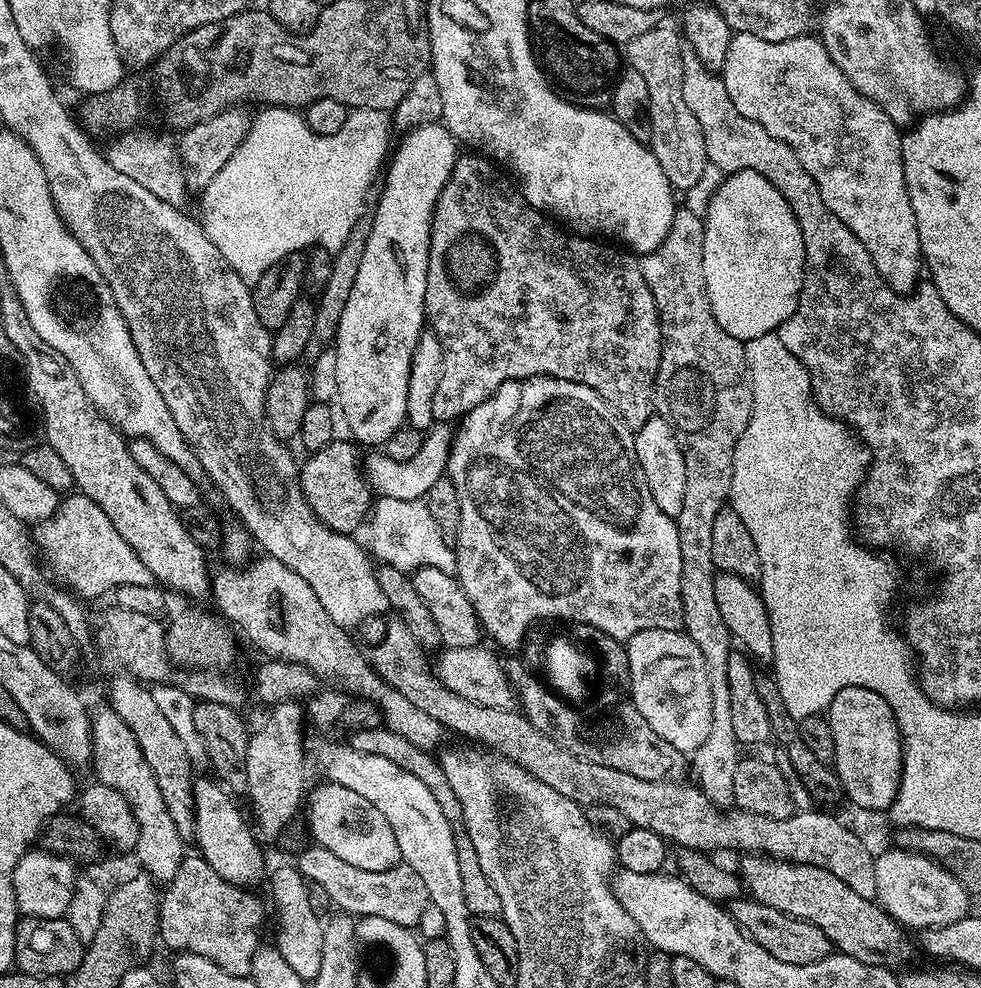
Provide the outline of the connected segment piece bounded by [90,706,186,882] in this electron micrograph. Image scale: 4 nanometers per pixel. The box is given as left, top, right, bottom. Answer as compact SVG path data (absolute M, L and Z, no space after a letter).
M104 706L100 713L91 717L92 722L92 763L91 771L96 771L95 779L106 786L114 786L126 802L134 810L134 818L138 818L138 842L134 856L140 859L145 873L157 882L167 882L178 874L178 866L183 862L186 849L185 837L181 836L178 826L174 826L174 818L170 818L170 810L166 806L166 798L162 798L162 790L158 790L158 778L154 770L150 770L150 762L142 754L130 726L111 706Z

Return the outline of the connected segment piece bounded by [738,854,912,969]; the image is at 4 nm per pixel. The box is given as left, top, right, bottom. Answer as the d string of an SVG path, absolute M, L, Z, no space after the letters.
M748 854L741 860L744 861L738 867L738 875L751 899L818 926L839 955L858 958L863 964L883 964L891 969L911 958L912 944L902 925L875 900L854 894L854 890L835 874L830 874L830 870L809 864L791 864L789 860L775 860L763 854Z

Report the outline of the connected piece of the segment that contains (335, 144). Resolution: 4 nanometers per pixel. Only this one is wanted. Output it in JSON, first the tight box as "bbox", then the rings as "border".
{"bbox":[199,106,394,282],"border":[[[264,106],[259,110],[261,112],[257,116],[253,115],[251,117],[246,138],[238,146],[238,150],[234,150],[230,162],[226,162],[226,166],[222,166],[222,170],[218,170],[218,174],[214,174],[214,182],[210,182],[210,186],[206,186],[202,195],[199,197],[199,200],[201,199],[200,208],[204,211],[204,216],[202,215],[204,233],[210,238],[210,242],[214,242],[214,246],[218,246],[218,254],[222,254],[222,258],[226,258],[228,265],[243,280],[249,282],[259,280],[262,273],[270,270],[270,266],[274,266],[274,262],[286,258],[292,252],[308,250],[313,246],[322,247],[331,254],[338,253],[342,250],[343,244],[350,238],[351,230],[356,223],[362,220],[361,216],[364,212],[363,199],[366,195],[367,188],[372,185],[376,177],[381,175],[382,169],[386,164],[386,157],[390,152],[388,139],[394,136],[394,129],[390,123],[389,113],[382,109],[351,109],[346,118],[346,126],[342,126],[342,130],[338,130],[338,134],[330,134],[329,136],[314,134],[310,130],[310,126],[306,126],[303,115],[299,111],[291,108]]]}

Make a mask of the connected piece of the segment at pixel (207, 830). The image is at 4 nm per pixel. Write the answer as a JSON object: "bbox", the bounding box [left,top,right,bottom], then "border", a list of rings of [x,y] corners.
{"bbox":[192,779,266,886],"border":[[[197,779],[195,783],[192,785],[192,811],[194,813],[194,841],[196,840],[196,844],[198,847],[199,855],[203,856],[205,862],[210,866],[214,866],[214,870],[218,870],[218,874],[222,874],[222,878],[226,878],[226,882],[230,882],[231,884],[237,886],[252,886],[252,883],[255,882],[256,879],[259,878],[260,875],[265,875],[266,868],[264,870],[264,856],[260,851],[262,851],[261,845],[257,843],[257,838],[255,831],[250,827],[249,821],[246,819],[244,821],[244,816],[240,813],[240,808],[235,804],[233,797],[229,795],[226,791],[223,784],[217,782],[215,779],[212,780],[200,780]]]}

